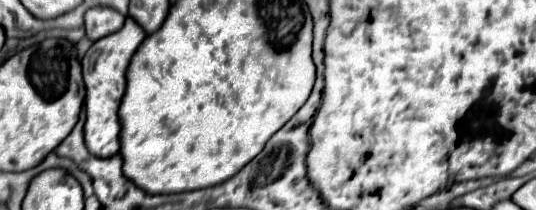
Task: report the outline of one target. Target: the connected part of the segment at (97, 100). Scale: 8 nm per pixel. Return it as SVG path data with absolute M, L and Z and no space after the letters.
M126 19L124 27L112 35L106 35L92 43L92 47L82 57L82 71L84 71L84 83L86 83L86 123L84 123L84 139L86 147L96 157L112 157L120 149L120 123L118 123L118 107L122 101L122 95L126 91L126 69L128 63L138 49L138 45L144 41L144 31L132 23L132 19Z

